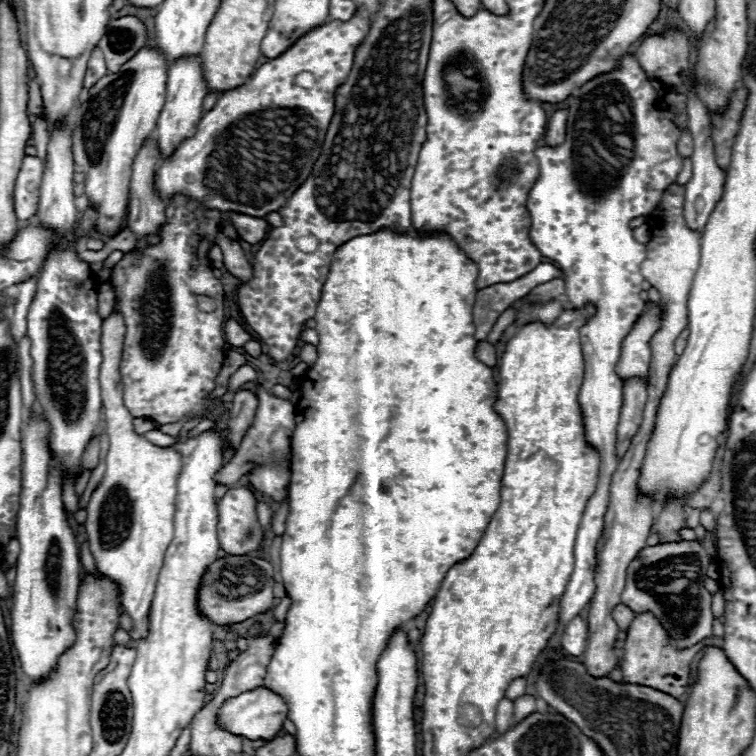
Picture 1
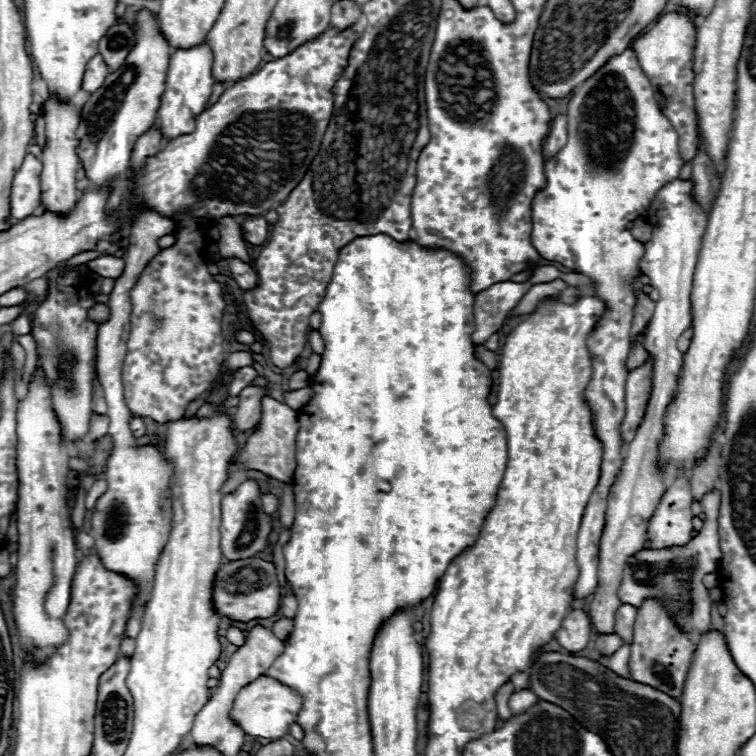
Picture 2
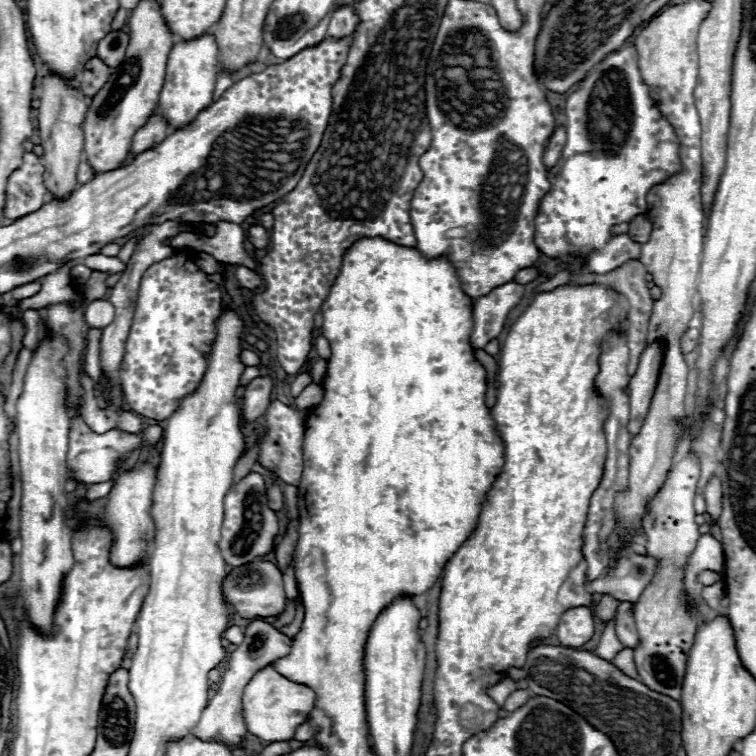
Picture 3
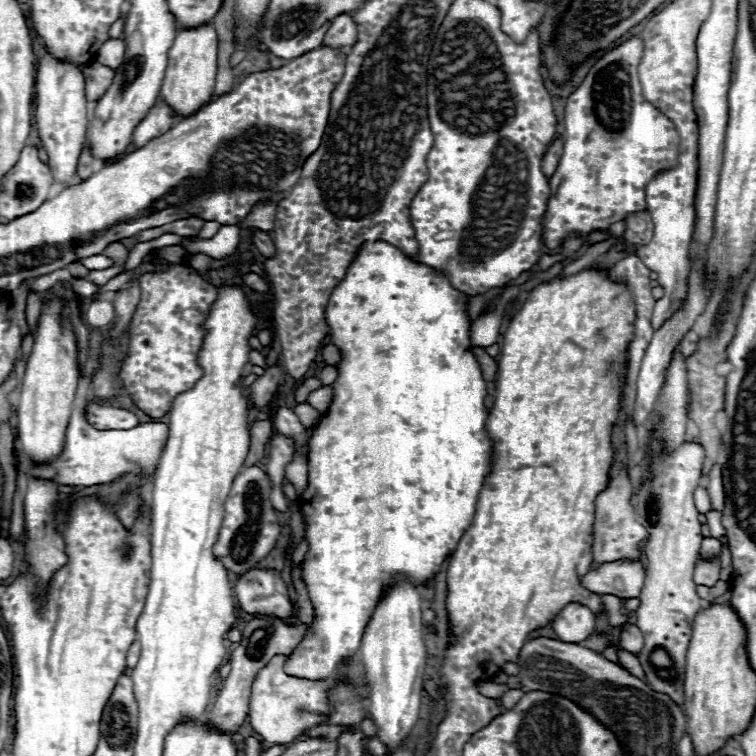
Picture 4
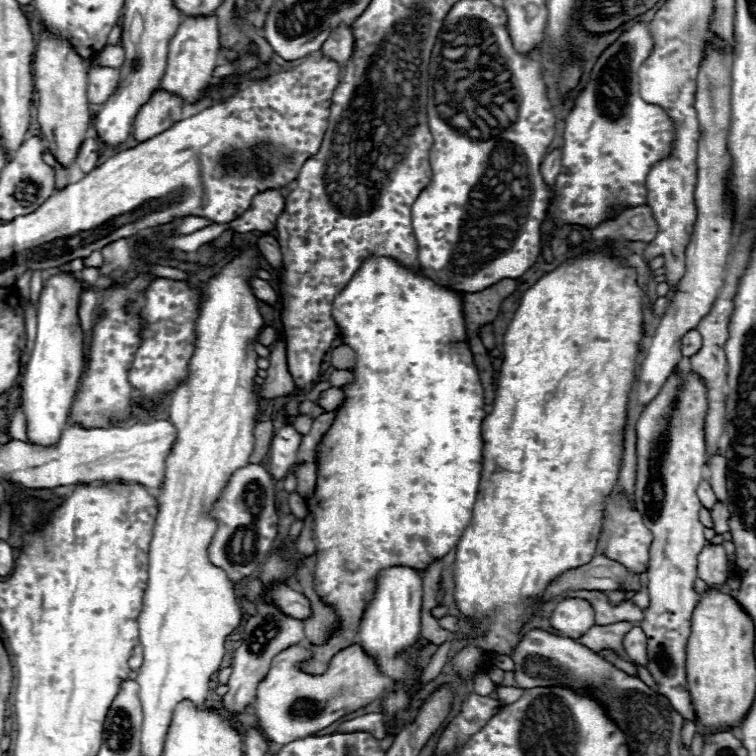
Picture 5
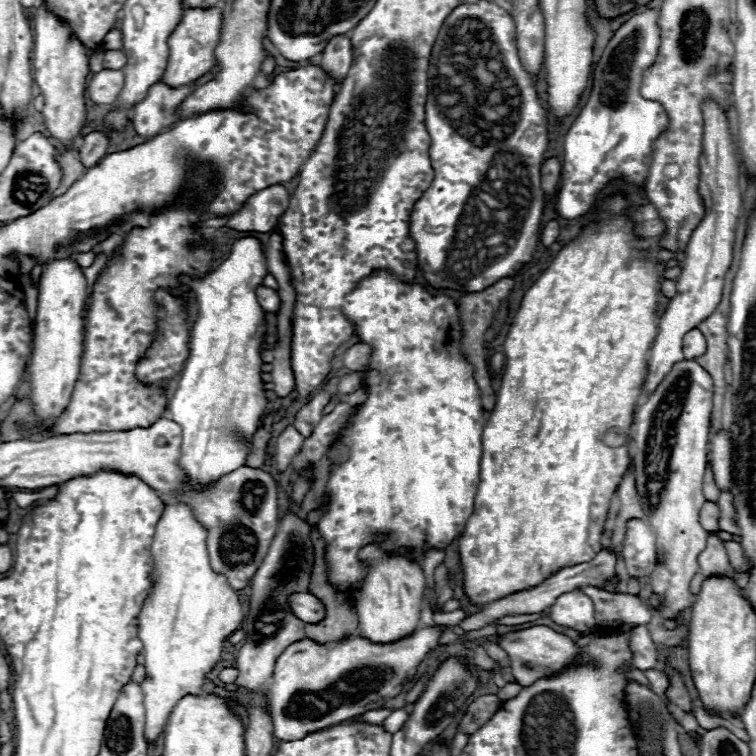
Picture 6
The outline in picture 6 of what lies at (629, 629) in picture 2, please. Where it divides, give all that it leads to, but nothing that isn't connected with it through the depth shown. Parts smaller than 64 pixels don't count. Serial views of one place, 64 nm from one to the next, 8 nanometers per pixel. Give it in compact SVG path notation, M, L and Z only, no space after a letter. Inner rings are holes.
M646 626L634 628L630 638L630 648L634 652L634 666L638 670L652 670L658 666L658 652L654 648L654 642L650 640Z

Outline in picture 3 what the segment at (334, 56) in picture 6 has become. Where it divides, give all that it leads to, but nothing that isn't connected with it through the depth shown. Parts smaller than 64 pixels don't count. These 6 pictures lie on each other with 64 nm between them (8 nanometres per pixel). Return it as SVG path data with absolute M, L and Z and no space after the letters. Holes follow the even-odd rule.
M342 6L332 14L332 20L330 20L330 26L328 26L326 34L336 38L336 40L338 38L350 38L356 24L358 24L356 12L350 6Z

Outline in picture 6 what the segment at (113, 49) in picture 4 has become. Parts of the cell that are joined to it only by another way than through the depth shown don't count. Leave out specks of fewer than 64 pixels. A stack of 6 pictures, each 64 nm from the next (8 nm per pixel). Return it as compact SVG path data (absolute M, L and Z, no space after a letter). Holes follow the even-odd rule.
M108 50L104 56L106 70L122 70L126 66L126 56L122 50Z

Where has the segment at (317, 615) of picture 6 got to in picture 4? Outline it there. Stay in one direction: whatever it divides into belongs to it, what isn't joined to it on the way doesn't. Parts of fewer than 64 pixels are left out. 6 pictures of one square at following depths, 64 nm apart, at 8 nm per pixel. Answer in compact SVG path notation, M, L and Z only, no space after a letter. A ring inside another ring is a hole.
M248 570L234 584L236 600L246 612L274 614L278 618L290 618L298 614L298 608L288 596L288 588L276 570Z

